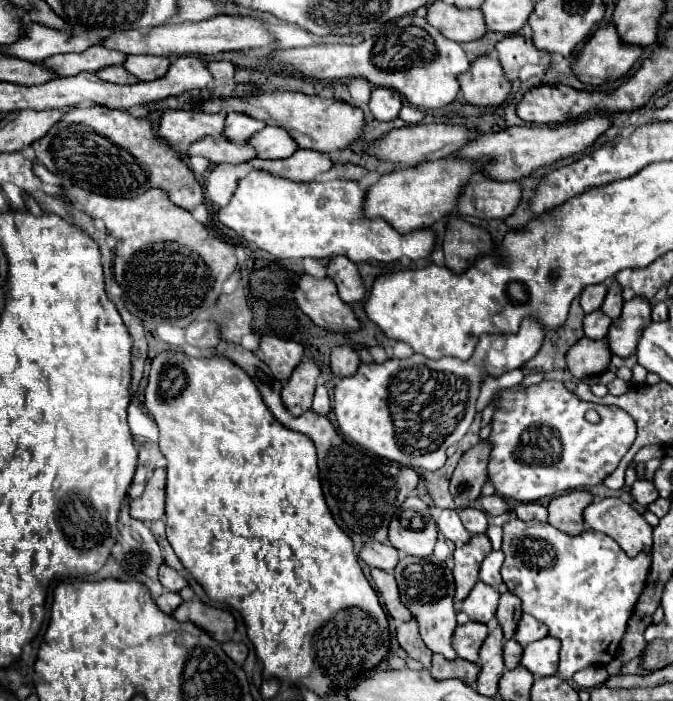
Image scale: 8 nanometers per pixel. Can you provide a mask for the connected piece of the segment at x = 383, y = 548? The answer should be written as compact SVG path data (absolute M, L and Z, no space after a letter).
M366 543L360 551L360 559L368 565L368 567L378 567L384 571L392 571L396 567L398 561L398 553L396 549L392 549L392 545L388 543Z

